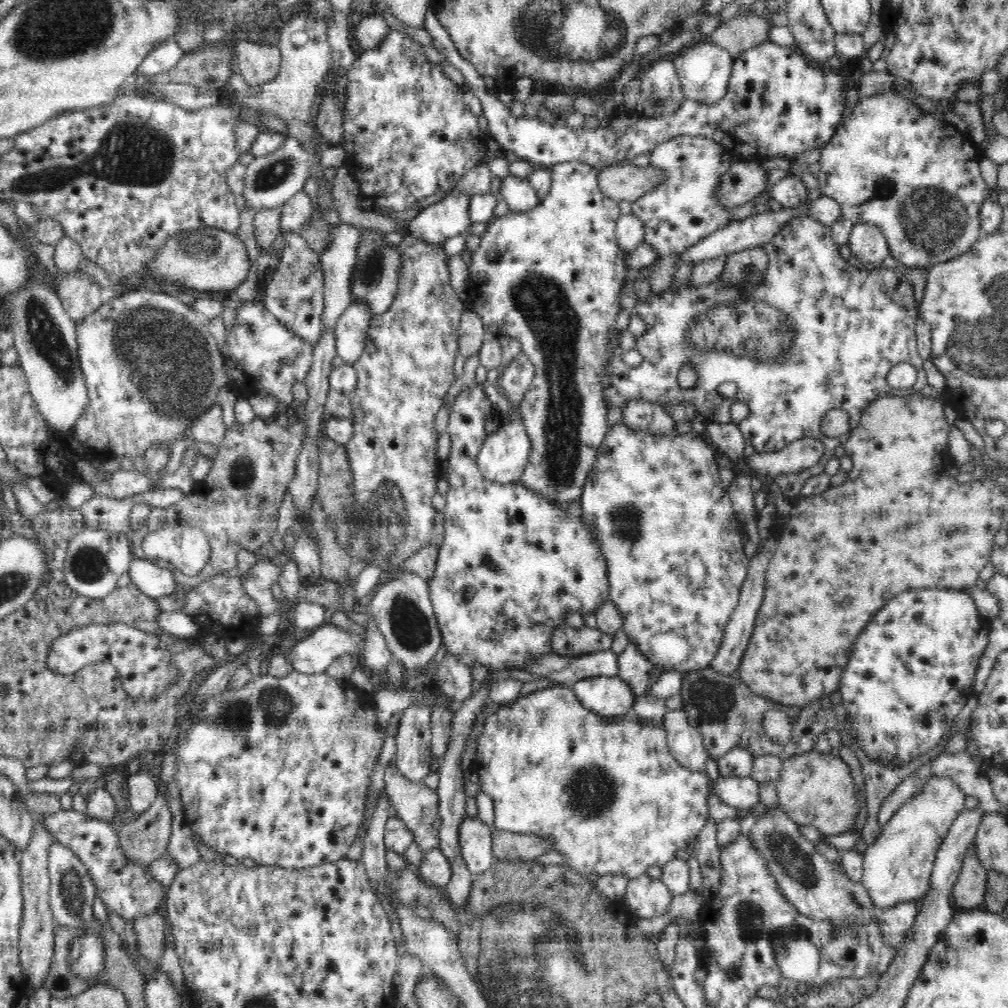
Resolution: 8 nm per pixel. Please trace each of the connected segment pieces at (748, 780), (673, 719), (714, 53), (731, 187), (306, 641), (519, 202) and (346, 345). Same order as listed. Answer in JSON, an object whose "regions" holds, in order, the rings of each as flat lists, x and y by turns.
{"regions":[[[720,776,713,791,724,804,750,811,760,804,759,789,760,783,751,776]],[[667,710,664,716,670,754,691,771,705,771,710,759,705,751,702,736,690,725,688,714,684,710]],[[698,38,698,43,684,47,676,56,672,56,685,98,702,104,720,102,720,98,724,98,724,94,728,92,728,84,732,74,732,60,733,56,729,52,712,44,706,38]],[[738,161,722,176,718,188,718,203,726,209,736,209,752,203,763,194,769,179,769,172,762,168,761,161]],[[326,622,317,630,298,641,287,660,292,669,304,675,326,672,336,658,344,655,356,657,364,646,364,633,354,634,352,629,338,628]],[[510,174,502,180,499,195,512,213,530,211,541,204,528,178,515,178]],[[362,302,348,306,340,316,334,328,334,341,337,355,345,363,353,365,362,356,368,340,368,326,375,321,376,315]]]}

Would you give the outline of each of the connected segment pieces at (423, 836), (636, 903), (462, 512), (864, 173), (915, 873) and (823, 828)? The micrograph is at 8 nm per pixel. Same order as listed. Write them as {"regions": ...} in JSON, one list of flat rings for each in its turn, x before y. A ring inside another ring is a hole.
{"regions":[[[389,764,385,772,386,795,390,799,392,810,396,811,404,824,412,831,414,841,417,842,423,854,432,848,439,848,439,830,434,825,439,815,439,797,438,792,427,788,424,782,410,783,394,764]],[[646,873,630,880,625,893,627,906,644,920,668,912,672,898,674,894,661,879,652,879]],[[478,383,472,384,470,388,468,389,462,389,458,396,455,399,451,399,451,409,449,414,449,423,447,426,447,432,450,434,450,440,451,440,451,450,449,458,446,460,445,465,447,467,448,471,448,482,449,482,449,489,447,490,447,493,445,495,446,503,445,507,443,508,444,513,444,538,442,541,442,544,439,545,439,552,438,552,438,558,436,561,436,568,434,569,434,574,432,575,432,578,429,581,429,593,431,598,431,603,433,604,433,611,435,612,435,615,437,616,438,626,441,630,442,640,443,644,446,647,446,651,450,652,450,655,454,655,462,665,466,667,470,667,470,669,473,669,474,667,482,667,488,672,494,672,501,670,507,670,507,669,518,669,524,671,531,661,536,661,537,659,542,659,545,655,548,655,549,652,553,652,552,649,552,634,554,634,554,630,558,628,558,626,564,626,566,624,566,614,590,614,590,613,596,613,596,610,600,608,600,604,604,604,604,600,609,600,609,592,608,592,608,565,606,565,606,561,604,561,604,555,602,554,602,549,600,549,600,543,596,541,595,538,592,538,592,531,590,530,590,527,584,523,584,513,582,513,582,507,580,499,576,501,572,501,571,503,568,503,567,505,564,505,564,503,552,503,552,501,549,501,547,498,542,497,540,493,536,493,532,490,530,490,527,486,524,486,523,484,517,483,517,484,510,484,510,485,499,485,498,483,490,483,488,479,485,479,483,477,483,474,480,472,480,469,478,468,478,463,476,463,476,460,478,459,478,454,480,453,480,450,483,448,484,444,484,438,486,438,486,430,484,429,484,418,487,418,488,416,493,416,499,418,499,414,492,408,492,402,488,399,488,396,486,395,486,392,484,391,484,388,482,385,479,385]],[[896,90,884,93,876,93,869,97,860,99,853,108,852,113,847,117,844,125,835,132,835,135,828,141,821,150,821,155,817,161,820,165,820,173,817,177,822,195,831,197,840,204,843,216,856,224,872,224,880,228,886,238,889,253,902,266,919,267,927,264,938,264,948,262,956,256,969,252,972,246,980,239,981,221,979,218,982,204,986,198,994,195,988,189,986,181,982,179,982,172,978,168,980,160,984,157,981,148,976,146,968,135,961,133,955,126,946,123,944,119,936,119,932,115,921,109,918,104,898,94]],[[931,774,922,792,904,803,881,828,877,839,863,853,861,883,875,908,886,910,900,902,920,902,930,890,936,852,955,818,964,810,966,795,947,776]],[[810,750,806,754,790,756,782,761,782,770,776,780,776,791,778,793,779,805,786,811,788,817,799,825,815,826,824,835,844,834,844,832,853,832,856,828,856,818,860,814,860,800,858,794,860,790,854,788,854,780,850,773,850,768,842,759,829,754,822,754,819,750]]]}

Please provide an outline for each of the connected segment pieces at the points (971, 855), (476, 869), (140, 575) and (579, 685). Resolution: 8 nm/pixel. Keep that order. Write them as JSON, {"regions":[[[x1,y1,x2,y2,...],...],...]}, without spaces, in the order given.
{"regions":[[[975,842,968,846,966,852,958,880,951,892,955,909,982,907,984,894,987,893,987,872,975,855]],[[464,817,459,828,461,855,473,877,482,874,495,861,492,852,492,831,478,817]],[[133,558,128,572,132,583,150,598,172,596,178,590,174,575,163,563,148,559]],[[618,676,586,678,576,682,573,690,584,708,602,717,628,717,636,700,632,688]]]}

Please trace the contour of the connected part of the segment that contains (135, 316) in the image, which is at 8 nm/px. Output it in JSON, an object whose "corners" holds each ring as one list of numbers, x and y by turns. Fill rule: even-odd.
{"corners":[[143,287,134,289,120,296,112,297,92,315,88,315,82,321,78,321,75,329,81,373,84,375,85,385,88,389,89,403,73,426,71,434,90,453,94,462,99,461,101,463,109,459,117,459,121,463,130,463,132,459,143,457,152,444,155,444,156,447,168,447,168,444,172,444,174,440,181,440,182,436,186,436,186,430,193,425,192,422,196,418,200,418,208,408,217,404,218,392,224,386,230,387,228,373,226,373,224,366,224,357,218,350,214,337,204,327,203,320,190,309,186,301,182,300,180,296,169,296,163,292,156,293]]}

